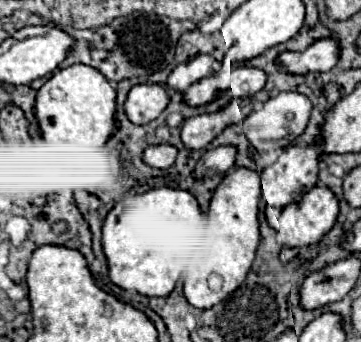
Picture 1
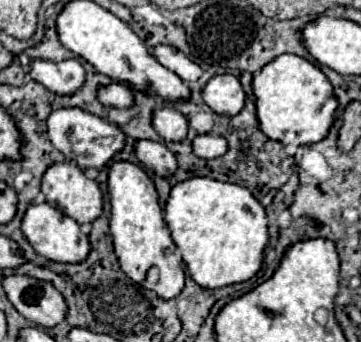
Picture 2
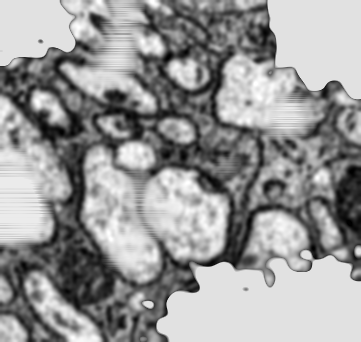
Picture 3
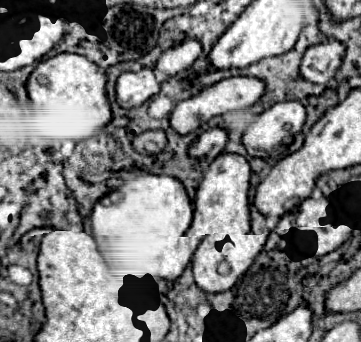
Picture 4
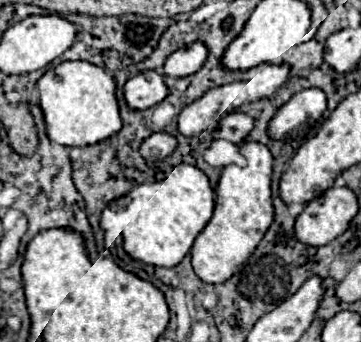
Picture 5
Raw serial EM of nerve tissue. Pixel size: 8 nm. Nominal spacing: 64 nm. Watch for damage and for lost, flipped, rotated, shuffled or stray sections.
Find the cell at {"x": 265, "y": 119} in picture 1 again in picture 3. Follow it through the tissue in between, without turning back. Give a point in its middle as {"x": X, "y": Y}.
{"x": 41, "y": 101}

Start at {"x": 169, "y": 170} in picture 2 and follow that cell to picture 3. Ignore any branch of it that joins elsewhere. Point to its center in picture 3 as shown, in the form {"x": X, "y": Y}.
{"x": 116, "y": 126}

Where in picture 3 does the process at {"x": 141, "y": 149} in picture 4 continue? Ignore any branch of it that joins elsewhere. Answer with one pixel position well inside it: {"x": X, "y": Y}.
{"x": 177, "y": 129}

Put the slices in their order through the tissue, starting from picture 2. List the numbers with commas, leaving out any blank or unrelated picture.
2, 1, 4, 5, 3

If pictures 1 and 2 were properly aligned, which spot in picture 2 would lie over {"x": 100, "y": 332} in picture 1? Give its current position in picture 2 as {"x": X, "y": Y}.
{"x": 264, "y": 320}

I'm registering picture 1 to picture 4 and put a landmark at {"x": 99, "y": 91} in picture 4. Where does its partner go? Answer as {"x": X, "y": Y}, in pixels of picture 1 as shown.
{"x": 114, "y": 102}

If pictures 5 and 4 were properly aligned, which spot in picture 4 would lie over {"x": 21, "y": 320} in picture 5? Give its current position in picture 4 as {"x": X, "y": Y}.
{"x": 40, "y": 311}

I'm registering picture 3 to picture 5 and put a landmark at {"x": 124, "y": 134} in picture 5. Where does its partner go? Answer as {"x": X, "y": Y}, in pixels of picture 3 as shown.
{"x": 216, "y": 121}

